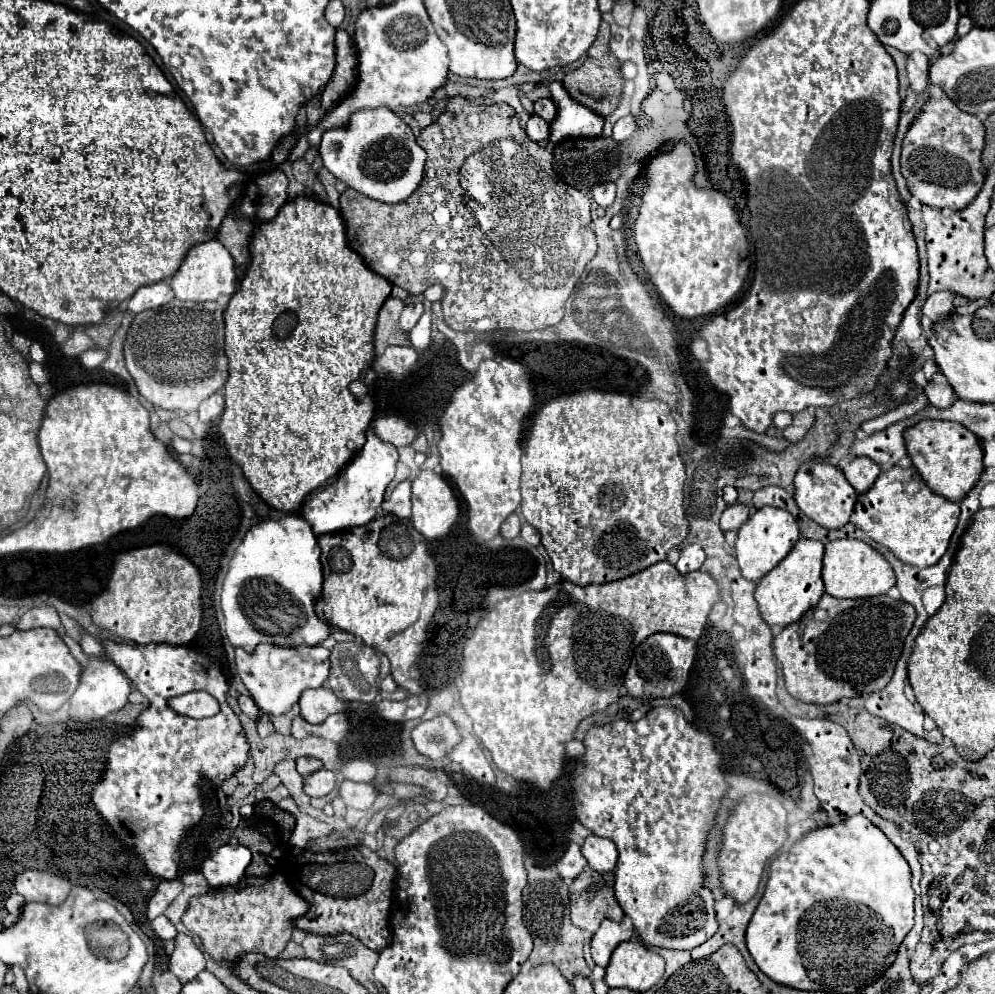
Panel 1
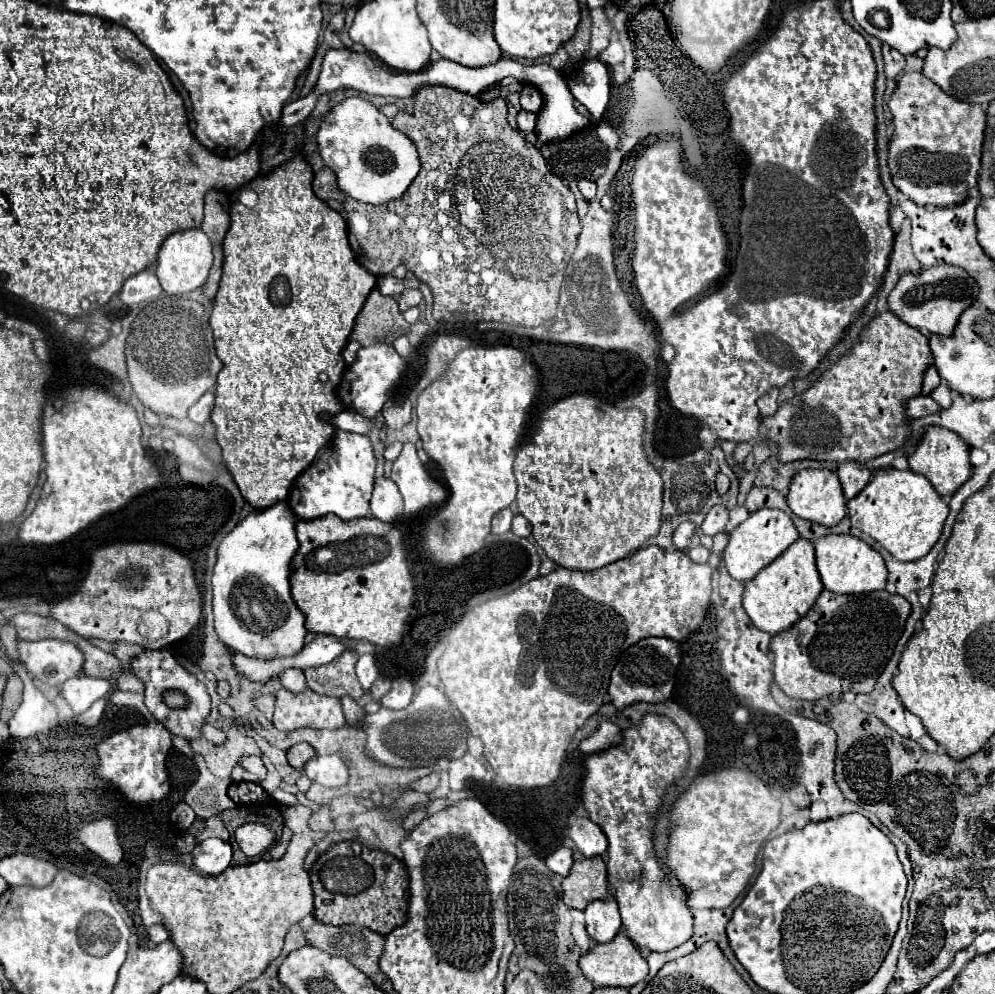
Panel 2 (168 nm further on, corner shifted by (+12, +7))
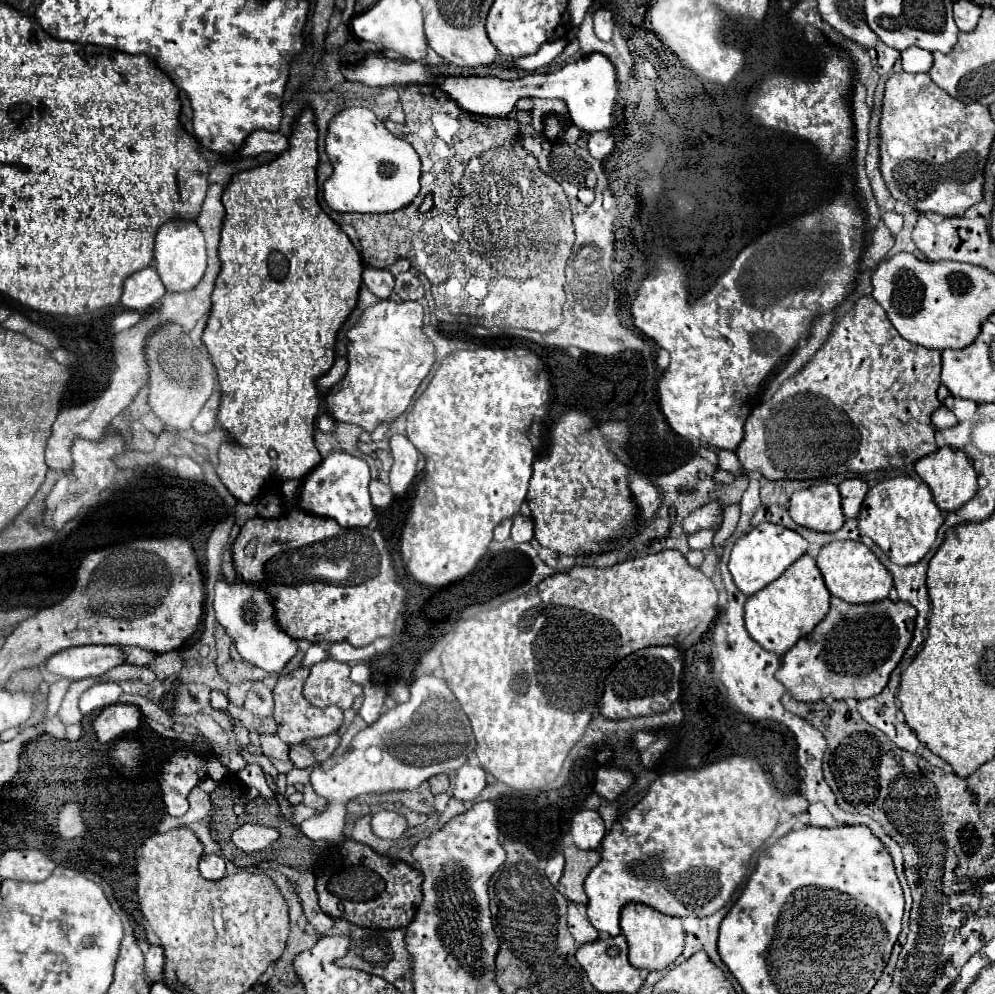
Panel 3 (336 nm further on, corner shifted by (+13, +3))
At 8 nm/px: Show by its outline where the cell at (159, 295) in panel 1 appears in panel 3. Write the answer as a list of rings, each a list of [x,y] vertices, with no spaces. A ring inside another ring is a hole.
[[[148,266],[144,270],[138,270],[136,274],[128,276],[124,282],[124,294],[122,294],[122,304],[128,310],[138,310],[138,312],[148,312],[156,308],[160,302],[160,296],[166,292],[158,272],[154,266]]]

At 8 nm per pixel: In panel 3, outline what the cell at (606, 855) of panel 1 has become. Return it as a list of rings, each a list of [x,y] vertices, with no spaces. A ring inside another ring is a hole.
[[[580,810],[570,824],[574,844],[584,850],[596,850],[606,834],[606,826],[596,810]]]

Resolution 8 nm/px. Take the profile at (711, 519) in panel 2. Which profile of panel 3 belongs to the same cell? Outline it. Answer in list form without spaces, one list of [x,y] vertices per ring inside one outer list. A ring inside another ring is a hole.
[[[700,530],[700,532],[688,536],[688,546],[690,546],[690,550],[706,550],[712,546],[712,538],[714,538],[714,532]]]

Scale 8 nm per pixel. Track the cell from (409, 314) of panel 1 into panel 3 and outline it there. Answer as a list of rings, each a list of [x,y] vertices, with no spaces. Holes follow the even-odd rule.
[[[402,272],[396,276],[396,286],[394,292],[402,298],[402,300],[420,300],[424,296],[424,286],[418,280],[416,274],[412,272]]]

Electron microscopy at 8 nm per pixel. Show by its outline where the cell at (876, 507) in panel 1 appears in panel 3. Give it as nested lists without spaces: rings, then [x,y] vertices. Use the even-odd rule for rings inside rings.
[[[898,476],[870,488],[864,500],[864,508],[860,510],[858,522],[860,532],[872,538],[894,564],[908,566],[916,564],[928,554],[944,522],[944,514],[936,506],[930,488],[924,482],[918,482],[910,476]]]

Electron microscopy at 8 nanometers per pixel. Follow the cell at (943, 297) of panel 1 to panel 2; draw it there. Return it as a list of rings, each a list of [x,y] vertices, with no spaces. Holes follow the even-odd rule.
[[[933,266],[921,274],[903,274],[899,284],[889,294],[887,302],[893,314],[913,328],[925,328],[931,334],[949,336],[957,324],[959,314],[975,304],[977,284],[973,278],[957,266]]]

